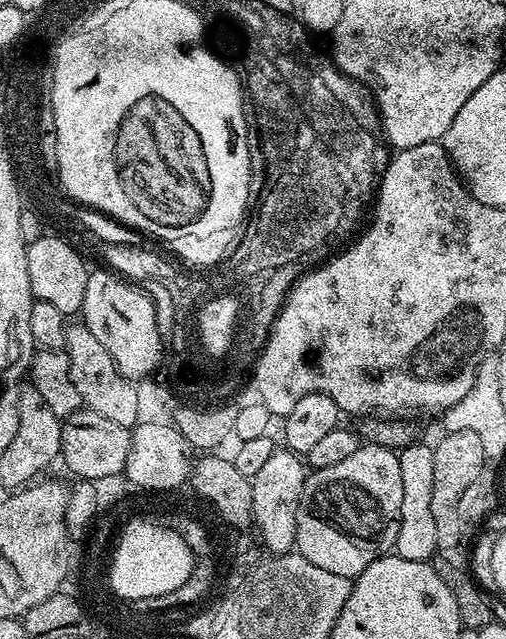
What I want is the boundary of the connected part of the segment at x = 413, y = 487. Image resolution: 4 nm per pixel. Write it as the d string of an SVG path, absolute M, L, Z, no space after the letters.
M414 441L397 451L399 470L403 476L403 509L399 517L399 533L395 554L407 561L424 563L432 560L439 548L435 541L435 513L431 513L431 488L435 486L435 457L430 444Z

